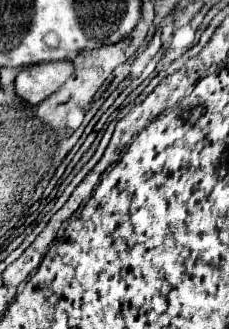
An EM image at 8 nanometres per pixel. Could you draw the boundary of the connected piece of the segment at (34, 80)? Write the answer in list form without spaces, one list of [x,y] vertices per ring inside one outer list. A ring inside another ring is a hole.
[[[44,62],[22,68],[16,76],[16,94],[28,104],[40,104],[52,96],[74,72],[72,62]]]

